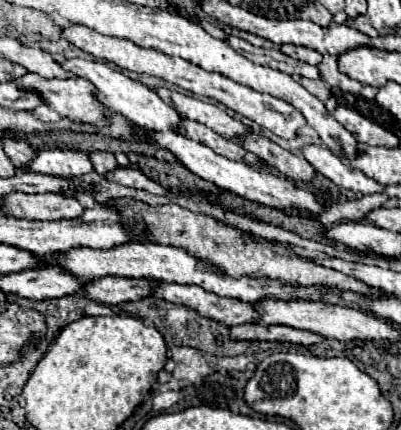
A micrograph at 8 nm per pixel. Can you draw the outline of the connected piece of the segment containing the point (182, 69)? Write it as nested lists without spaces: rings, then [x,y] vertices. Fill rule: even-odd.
[[[69,25],[61,31],[61,35],[73,43],[75,47],[99,57],[99,59],[107,59],[109,63],[115,63],[117,67],[121,69],[127,69],[127,71],[135,71],[135,73],[147,73],[147,75],[153,75],[153,77],[161,77],[181,89],[187,89],[195,95],[201,95],[201,97],[209,97],[213,101],[219,101],[223,103],[225,107],[233,109],[235,113],[259,123],[261,127],[273,131],[275,135],[291,141],[297,137],[297,131],[305,125],[305,117],[289,103],[277,99],[277,97],[271,97],[271,95],[265,95],[265,93],[259,93],[251,87],[245,87],[221,73],[209,73],[181,57],[171,57],[171,55],[165,55],[161,51],[155,51],[155,49],[143,49],[143,47],[137,47],[135,43],[129,43],[127,39],[113,39],[113,37],[107,37],[107,35],[101,35],[97,31],[89,31],[89,27],[81,27],[81,25]]]

